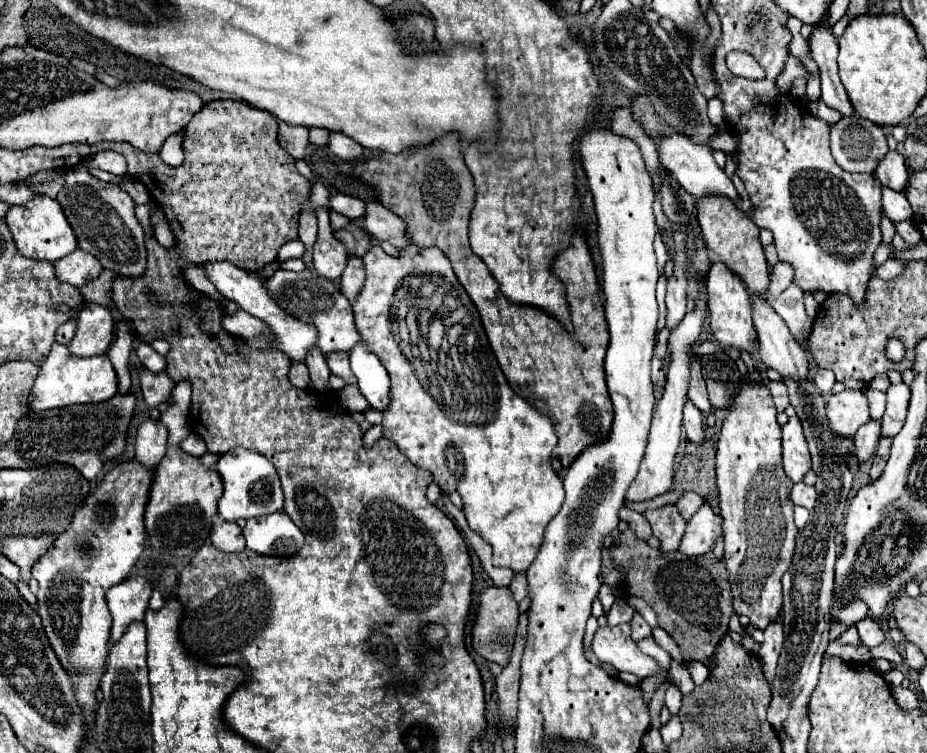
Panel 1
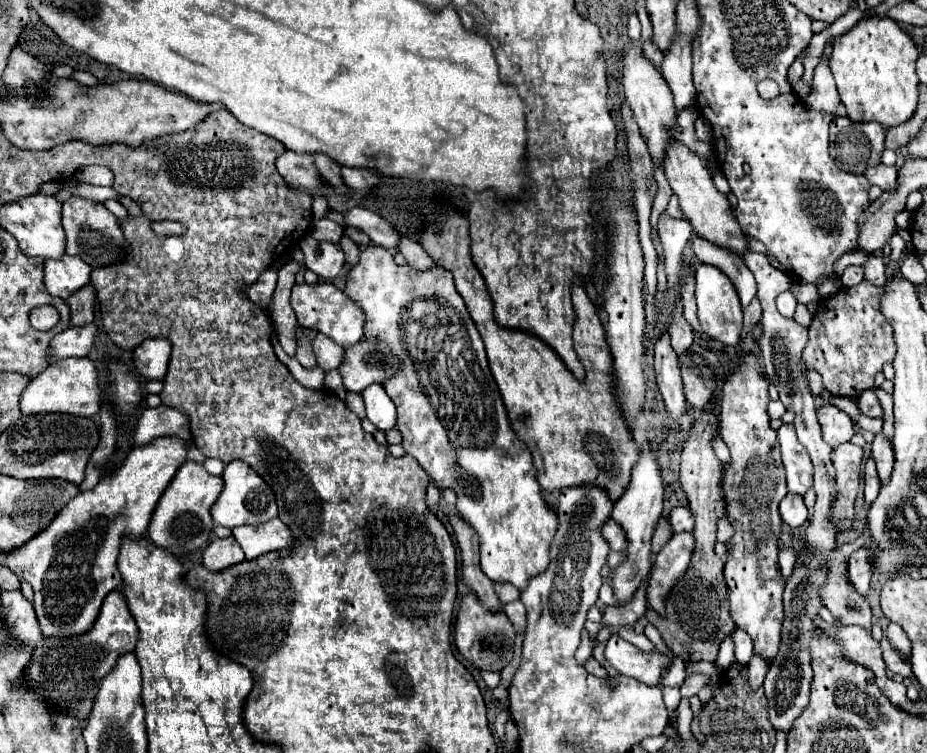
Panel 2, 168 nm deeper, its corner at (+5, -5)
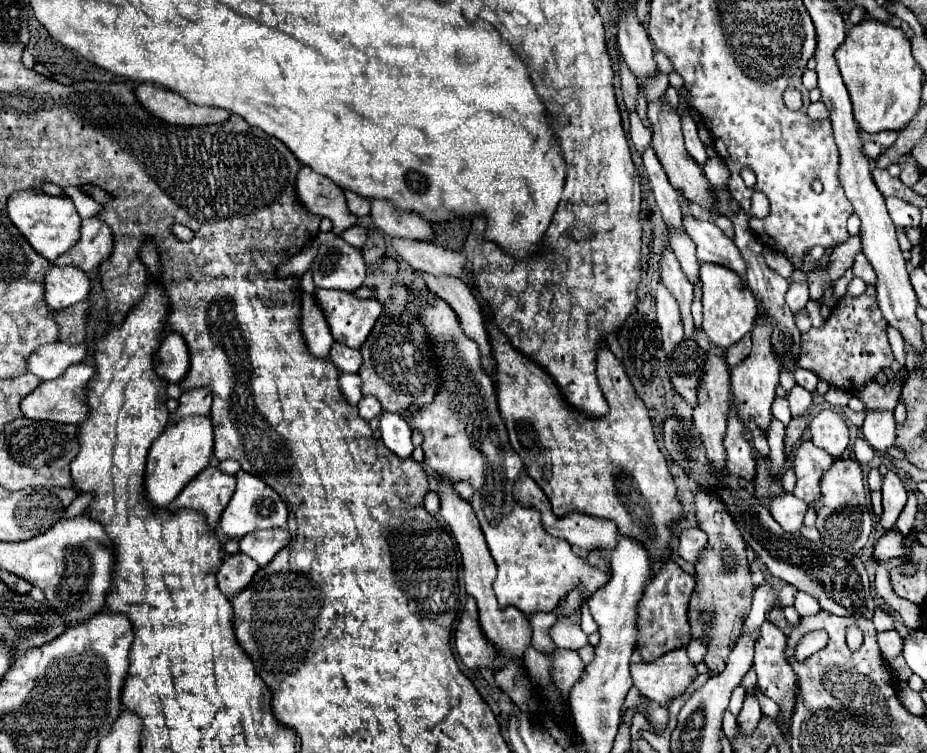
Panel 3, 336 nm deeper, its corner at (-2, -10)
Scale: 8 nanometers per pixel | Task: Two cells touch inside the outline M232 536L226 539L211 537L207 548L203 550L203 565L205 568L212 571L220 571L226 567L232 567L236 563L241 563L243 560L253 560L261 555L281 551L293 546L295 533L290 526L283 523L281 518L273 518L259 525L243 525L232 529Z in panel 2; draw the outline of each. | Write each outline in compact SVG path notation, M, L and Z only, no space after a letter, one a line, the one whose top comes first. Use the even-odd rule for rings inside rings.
M273 518L259 525L243 525L232 529L232 536L242 548L245 560L281 551L293 546L295 533L281 518Z
M233 536L226 539L211 537L207 548L203 550L203 565L212 571L232 567L245 560L244 552Z

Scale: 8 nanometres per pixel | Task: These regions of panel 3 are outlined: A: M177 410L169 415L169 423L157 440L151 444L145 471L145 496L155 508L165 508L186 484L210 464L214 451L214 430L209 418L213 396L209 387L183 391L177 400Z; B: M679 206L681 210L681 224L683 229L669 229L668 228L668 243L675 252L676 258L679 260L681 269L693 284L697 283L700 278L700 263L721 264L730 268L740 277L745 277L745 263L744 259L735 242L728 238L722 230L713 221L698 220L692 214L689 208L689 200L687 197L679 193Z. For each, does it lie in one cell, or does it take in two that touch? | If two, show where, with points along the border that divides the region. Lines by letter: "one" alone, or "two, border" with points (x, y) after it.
A: two, border (208, 416), (205, 414), (190, 414), (169, 423)
B: two, border (682, 230), (695, 245), (696, 257), (700, 262)

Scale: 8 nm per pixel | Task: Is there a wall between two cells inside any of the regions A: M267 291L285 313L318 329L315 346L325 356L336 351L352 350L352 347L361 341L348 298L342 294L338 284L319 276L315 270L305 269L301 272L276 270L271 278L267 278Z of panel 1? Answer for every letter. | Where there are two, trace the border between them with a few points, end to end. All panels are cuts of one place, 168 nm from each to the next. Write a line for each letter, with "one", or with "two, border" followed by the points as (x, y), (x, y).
A: one

